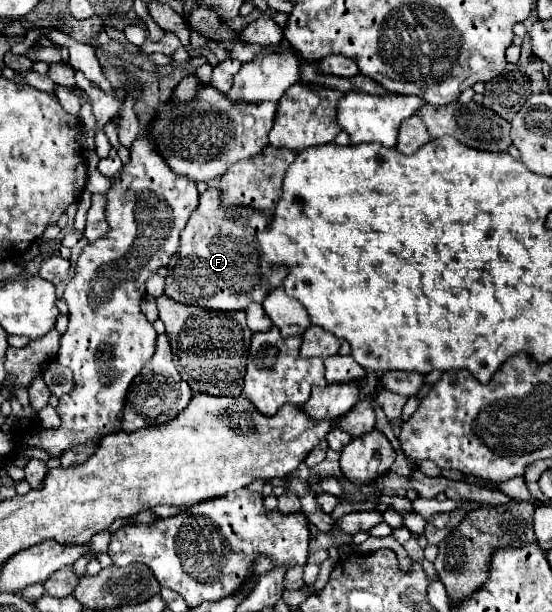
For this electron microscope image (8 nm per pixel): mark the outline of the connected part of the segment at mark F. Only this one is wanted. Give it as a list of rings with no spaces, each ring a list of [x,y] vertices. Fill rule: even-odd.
[[[209,187],[201,195],[199,207],[195,209],[187,227],[181,233],[179,251],[171,257],[171,261],[167,265],[169,275],[165,279],[165,293],[171,299],[185,303],[185,305],[201,305],[201,307],[221,309],[221,311],[247,309],[247,305],[253,301],[263,303],[267,293],[271,293],[275,287],[279,287],[283,283],[283,279],[287,277],[285,265],[271,265],[269,261],[265,261],[259,239],[257,239],[257,233],[267,229],[267,225],[271,223],[271,217],[273,217],[271,211],[255,213],[255,209],[239,209],[239,213],[227,213],[227,209],[223,209],[219,189]]]

